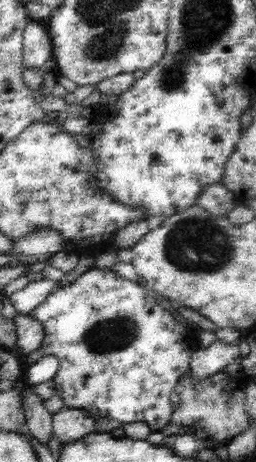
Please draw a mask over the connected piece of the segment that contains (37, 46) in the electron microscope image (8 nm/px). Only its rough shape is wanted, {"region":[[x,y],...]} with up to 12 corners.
{"region":[[29,21],[23,40],[23,69],[53,58],[46,21]]}

